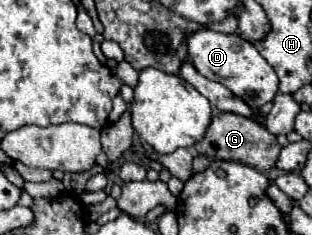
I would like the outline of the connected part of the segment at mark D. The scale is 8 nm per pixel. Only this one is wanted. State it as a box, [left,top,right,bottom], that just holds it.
[187,30,279,108]

